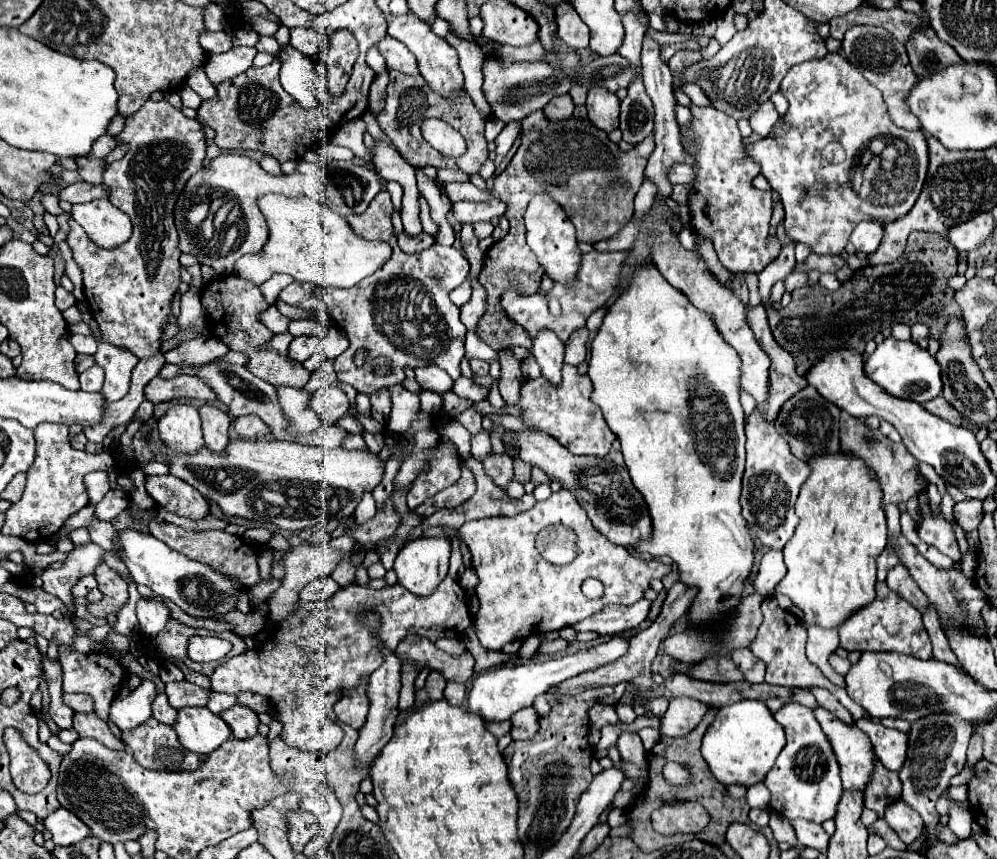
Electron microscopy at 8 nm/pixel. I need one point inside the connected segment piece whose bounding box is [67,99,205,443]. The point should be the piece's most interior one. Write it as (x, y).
(129, 290)

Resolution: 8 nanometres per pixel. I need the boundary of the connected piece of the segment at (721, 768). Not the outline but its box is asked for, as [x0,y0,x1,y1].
[701,699,785,787]

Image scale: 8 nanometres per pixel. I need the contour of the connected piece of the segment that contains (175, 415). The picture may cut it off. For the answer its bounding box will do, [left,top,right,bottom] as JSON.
[159,403,203,451]

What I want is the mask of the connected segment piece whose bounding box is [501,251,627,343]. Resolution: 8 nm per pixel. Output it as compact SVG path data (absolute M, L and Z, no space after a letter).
M591 251L587 255L583 255L581 259L581 267L575 275L575 281L565 285L565 283L555 283L555 287L549 293L533 293L533 295L525 295L515 287L509 287L503 295L501 295L501 305L505 315L515 321L517 325L521 325L525 329L525 333L535 339L539 331L543 329L551 329L559 335L559 339L565 343L573 331L583 329L587 317L597 311L599 307L605 305L605 301L613 295L617 279L619 279L619 271L621 265L625 261L627 253L619 251L619 253L599 253Z

